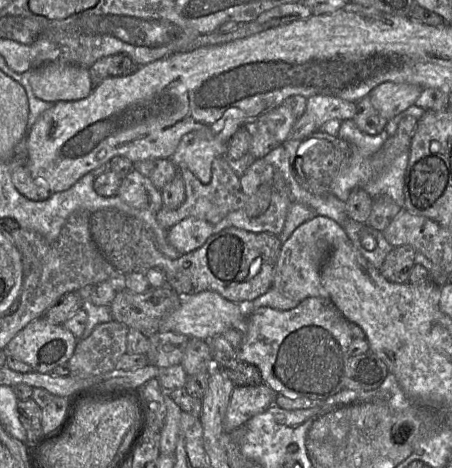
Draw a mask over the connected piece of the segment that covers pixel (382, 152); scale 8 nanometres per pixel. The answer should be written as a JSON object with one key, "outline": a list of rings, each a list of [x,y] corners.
{"outline":[[[412,116],[402,119],[397,132],[389,136],[380,150],[372,156],[362,155],[354,145],[319,129],[305,139],[287,139],[281,145],[288,154],[294,176],[302,188],[314,195],[331,194],[345,202],[354,189],[363,188],[370,180],[386,170],[397,156],[409,151],[410,137],[416,125],[417,120]]]}

